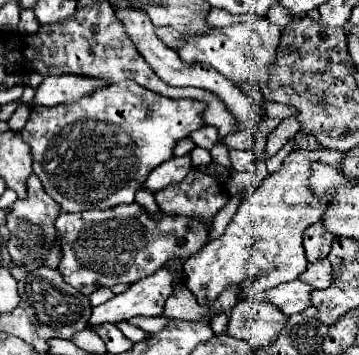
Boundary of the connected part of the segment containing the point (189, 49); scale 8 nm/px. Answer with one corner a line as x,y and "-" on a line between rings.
268,18
260,20
260,28
248,24
232,24
226,28
210,28
206,34
184,34
184,44
178,48
178,56
192,64
202,62
214,66
220,74
230,78
234,84
250,80
260,84
268,78
268,66
276,58
276,48
280,42
282,30
270,24

